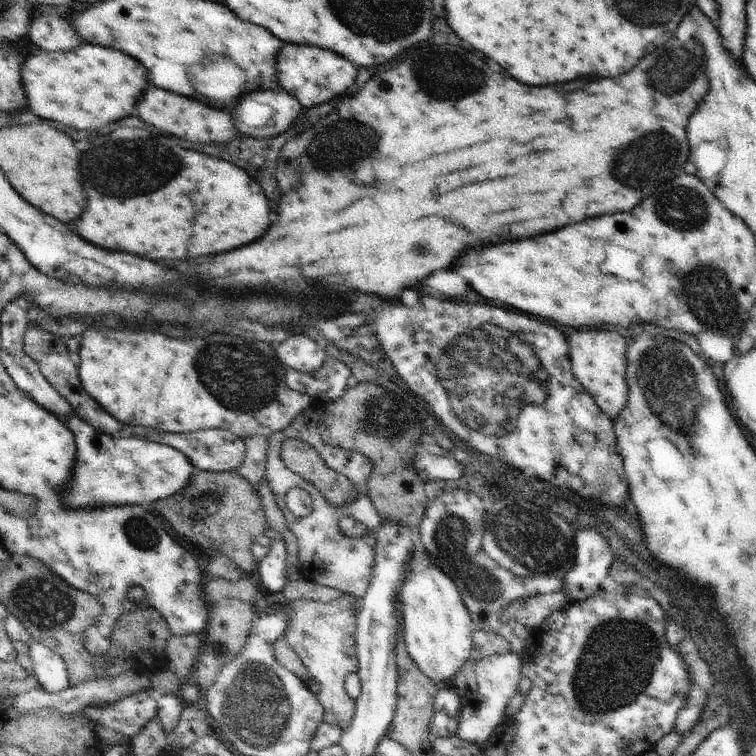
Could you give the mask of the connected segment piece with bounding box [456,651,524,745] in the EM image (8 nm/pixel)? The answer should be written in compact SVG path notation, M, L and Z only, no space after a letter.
M510 651L503 655L490 655L481 658L475 665L476 680L479 689L474 695L471 704L462 709L460 722L456 735L462 740L482 745L496 730L496 727L504 722L504 710L512 697L519 692L518 685L522 680L524 655Z

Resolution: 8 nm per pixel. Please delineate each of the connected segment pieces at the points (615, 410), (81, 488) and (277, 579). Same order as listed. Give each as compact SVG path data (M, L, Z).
M572 330L567 341L573 375L594 399L596 406L614 422L628 400L626 339L616 332Z
M76 414L64 421L64 424L74 433L78 447L72 478L62 492L63 503L69 509L78 510L121 504L141 505L144 501L164 500L184 488L190 482L190 476L197 471L186 455L174 447L136 437L120 438L98 432Z
M271 539L268 554L259 562L257 570L268 593L282 592L288 584L286 580L286 555L284 539Z

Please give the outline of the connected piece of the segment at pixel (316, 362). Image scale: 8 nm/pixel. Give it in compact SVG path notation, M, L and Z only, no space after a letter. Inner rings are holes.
M292 336L276 348L276 356L284 360L290 369L301 373L316 372L323 364L326 354L312 338Z

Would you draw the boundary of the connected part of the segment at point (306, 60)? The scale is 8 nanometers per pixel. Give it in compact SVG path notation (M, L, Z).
M284 43L277 56L277 77L283 91L293 96L303 108L320 106L324 102L341 99L356 82L358 66L350 59L323 48Z

